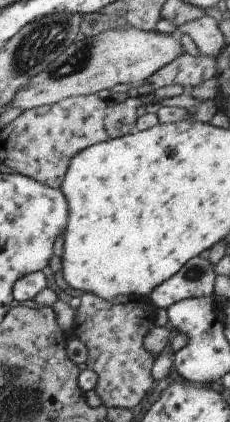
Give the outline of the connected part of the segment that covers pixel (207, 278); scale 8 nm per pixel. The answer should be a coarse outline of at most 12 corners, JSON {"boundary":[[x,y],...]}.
{"boundary":[[191,257],[148,295],[166,309],[213,295],[214,265]]}

